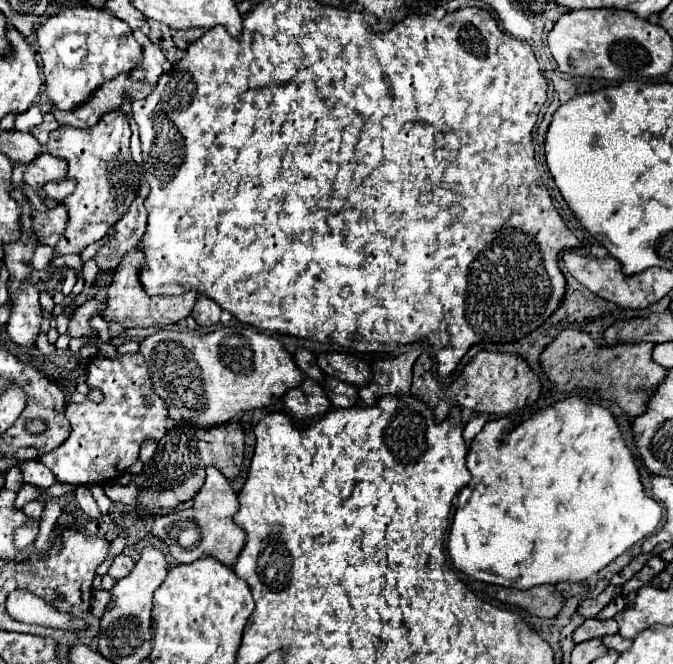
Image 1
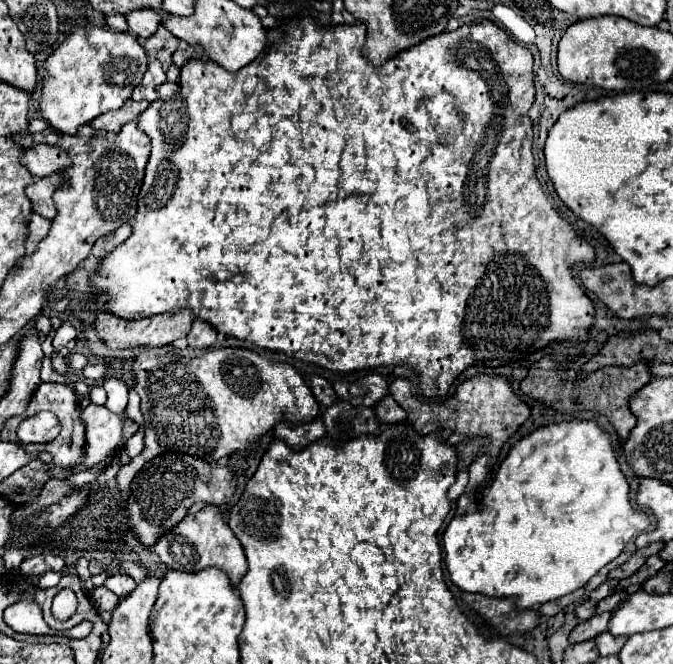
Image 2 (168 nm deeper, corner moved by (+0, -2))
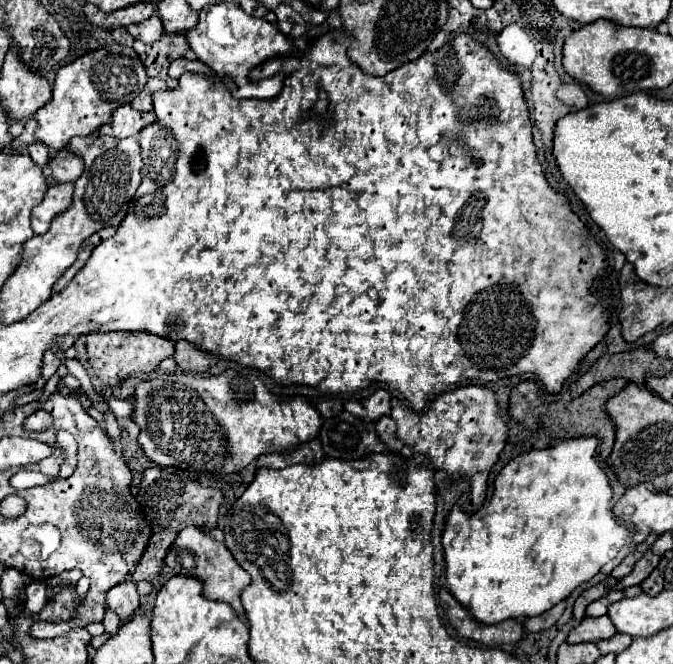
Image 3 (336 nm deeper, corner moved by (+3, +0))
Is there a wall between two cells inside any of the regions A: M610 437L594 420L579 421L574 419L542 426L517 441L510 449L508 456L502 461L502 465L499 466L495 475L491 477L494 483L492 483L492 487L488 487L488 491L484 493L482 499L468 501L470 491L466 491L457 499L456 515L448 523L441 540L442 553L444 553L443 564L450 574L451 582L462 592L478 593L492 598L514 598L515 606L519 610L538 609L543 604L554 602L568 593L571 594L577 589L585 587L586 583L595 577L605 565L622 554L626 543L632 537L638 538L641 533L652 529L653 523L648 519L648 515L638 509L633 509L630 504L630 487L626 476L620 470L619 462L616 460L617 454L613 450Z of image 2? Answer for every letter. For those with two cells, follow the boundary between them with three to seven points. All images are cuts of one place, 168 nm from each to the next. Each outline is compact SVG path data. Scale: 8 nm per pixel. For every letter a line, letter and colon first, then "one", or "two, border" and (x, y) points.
A: one

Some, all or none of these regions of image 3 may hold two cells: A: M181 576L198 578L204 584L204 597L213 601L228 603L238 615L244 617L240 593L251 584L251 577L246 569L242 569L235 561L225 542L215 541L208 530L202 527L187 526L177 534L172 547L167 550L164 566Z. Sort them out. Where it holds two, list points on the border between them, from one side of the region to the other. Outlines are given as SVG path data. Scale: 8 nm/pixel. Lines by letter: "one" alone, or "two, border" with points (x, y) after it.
A: one

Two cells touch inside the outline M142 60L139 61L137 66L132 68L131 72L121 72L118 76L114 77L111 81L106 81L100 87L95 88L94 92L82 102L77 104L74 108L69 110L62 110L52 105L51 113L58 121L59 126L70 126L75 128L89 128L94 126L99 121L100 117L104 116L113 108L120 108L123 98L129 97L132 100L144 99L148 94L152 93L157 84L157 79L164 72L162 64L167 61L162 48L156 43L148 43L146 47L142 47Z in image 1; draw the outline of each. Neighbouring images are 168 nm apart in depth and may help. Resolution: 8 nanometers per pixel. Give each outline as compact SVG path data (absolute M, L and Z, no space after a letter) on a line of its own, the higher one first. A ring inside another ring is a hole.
M148 43L142 47L142 60L132 68L130 76L135 80L143 80L151 84L157 84L157 79L164 72L162 64L167 61L162 48L156 43Z
M121 72L111 81L106 81L95 88L82 104L77 104L69 110L58 109L52 105L51 113L54 114L59 126L89 128L94 126L106 112L120 108L123 98L144 99L154 88L155 84L135 80L127 72Z

